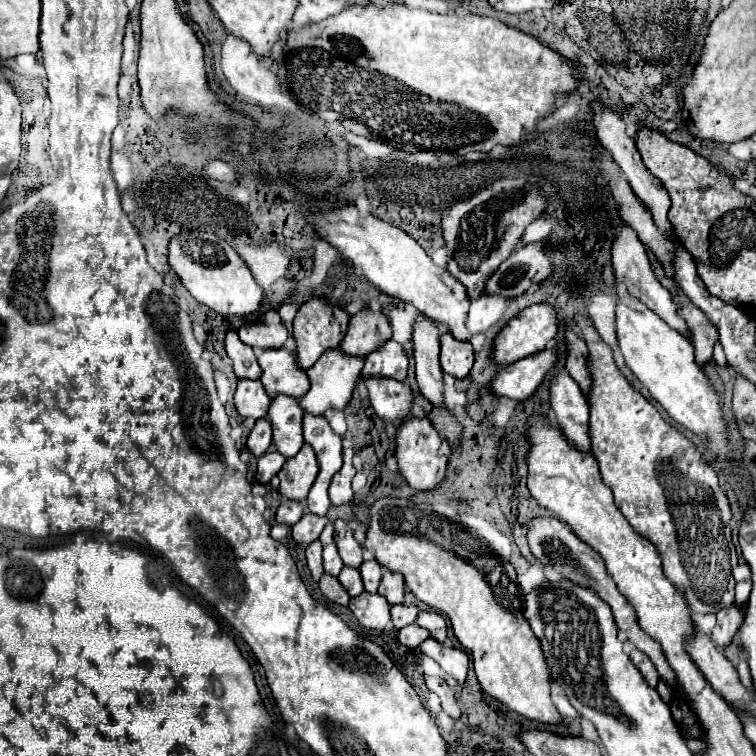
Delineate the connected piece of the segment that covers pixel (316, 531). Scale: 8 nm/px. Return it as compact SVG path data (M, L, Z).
M304 515L296 525L292 525L292 537L294 541L298 543L304 543L304 545L310 545L312 541L316 541L322 533L322 529L326 527L328 519L326 517L320 517L320 515Z

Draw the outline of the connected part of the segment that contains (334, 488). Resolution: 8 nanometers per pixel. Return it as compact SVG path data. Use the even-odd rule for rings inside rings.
M344 449L344 465L342 469L332 477L330 483L330 501L332 505L342 505L342 503L350 503L352 499L352 487L350 481L356 473L354 465L352 465L352 449Z

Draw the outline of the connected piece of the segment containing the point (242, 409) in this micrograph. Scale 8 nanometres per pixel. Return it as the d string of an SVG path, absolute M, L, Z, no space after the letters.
M238 379L234 405L236 405L236 411L240 413L240 417L260 419L260 417L266 417L268 407L270 407L270 399L258 379L256 381Z

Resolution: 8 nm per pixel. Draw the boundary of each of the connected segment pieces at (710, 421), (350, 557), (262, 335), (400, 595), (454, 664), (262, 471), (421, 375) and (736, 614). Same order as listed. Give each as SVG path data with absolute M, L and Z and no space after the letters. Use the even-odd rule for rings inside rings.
M632 295L616 301L616 333L626 367L638 377L650 395L676 423L708 439L710 449L718 455L718 459L726 461L730 457L730 445L726 441L726 423L722 419L718 395L704 371L696 365L694 347L688 339L668 327L668 323L664 323L664 319L660 319L652 309L644 307L644 303L632 299Z
M334 521L334 539L340 551L340 557L346 567L360 567L362 565L362 545L352 537L352 529L346 521Z
M270 309L268 313L262 315L258 323L244 323L238 329L238 337L242 343L254 347L254 349L274 349L282 347L288 331L286 325L282 323L280 315L276 309Z
M384 571L378 593L384 595L390 605L404 603L404 577L394 571Z
M426 639L420 649L432 657L448 675L452 675L458 683L466 681L466 673L468 673L468 653L464 649L456 649L456 647L448 647L444 643L438 643L436 639Z
M270 449L266 451L260 459L258 459L258 471L256 471L256 481L258 483L268 483L284 465L286 457L280 455L276 449Z
M420 313L414 321L414 359L416 359L416 381L420 385L420 393L436 407L442 407L442 369L438 361L440 353L440 333L436 323L424 319Z
M738 603L720 609L720 611L716 613L716 627L712 629L714 641L716 641L720 647L726 647L726 645L734 639L736 631L740 629L742 619L744 619L744 609L742 609Z

